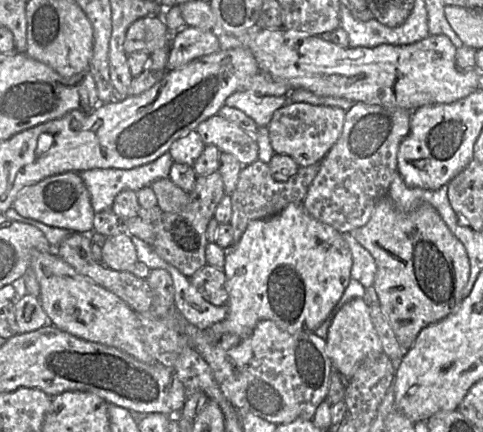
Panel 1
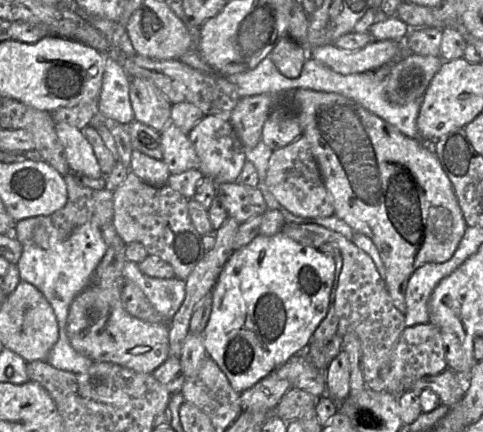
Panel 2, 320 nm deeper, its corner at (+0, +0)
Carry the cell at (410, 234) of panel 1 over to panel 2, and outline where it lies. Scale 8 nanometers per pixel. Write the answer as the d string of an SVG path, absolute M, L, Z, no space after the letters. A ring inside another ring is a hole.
M295 89L278 94L241 98L230 122L245 149L254 148L262 137L263 125L277 107L295 112L331 196L335 215L350 228L372 240L385 266L384 279L395 307L405 315L405 289L408 279L419 267L448 261L456 251L467 228L453 185L445 174L434 149L402 134L396 127L369 112L354 100L336 93Z

